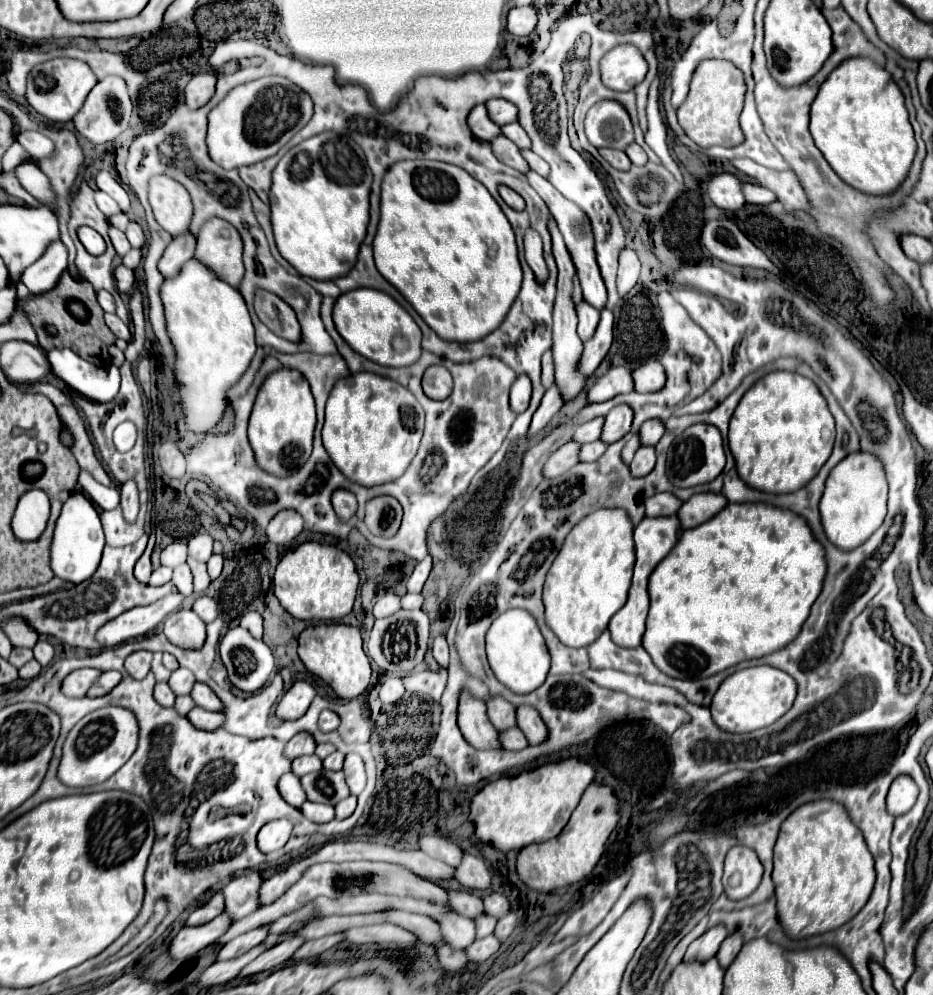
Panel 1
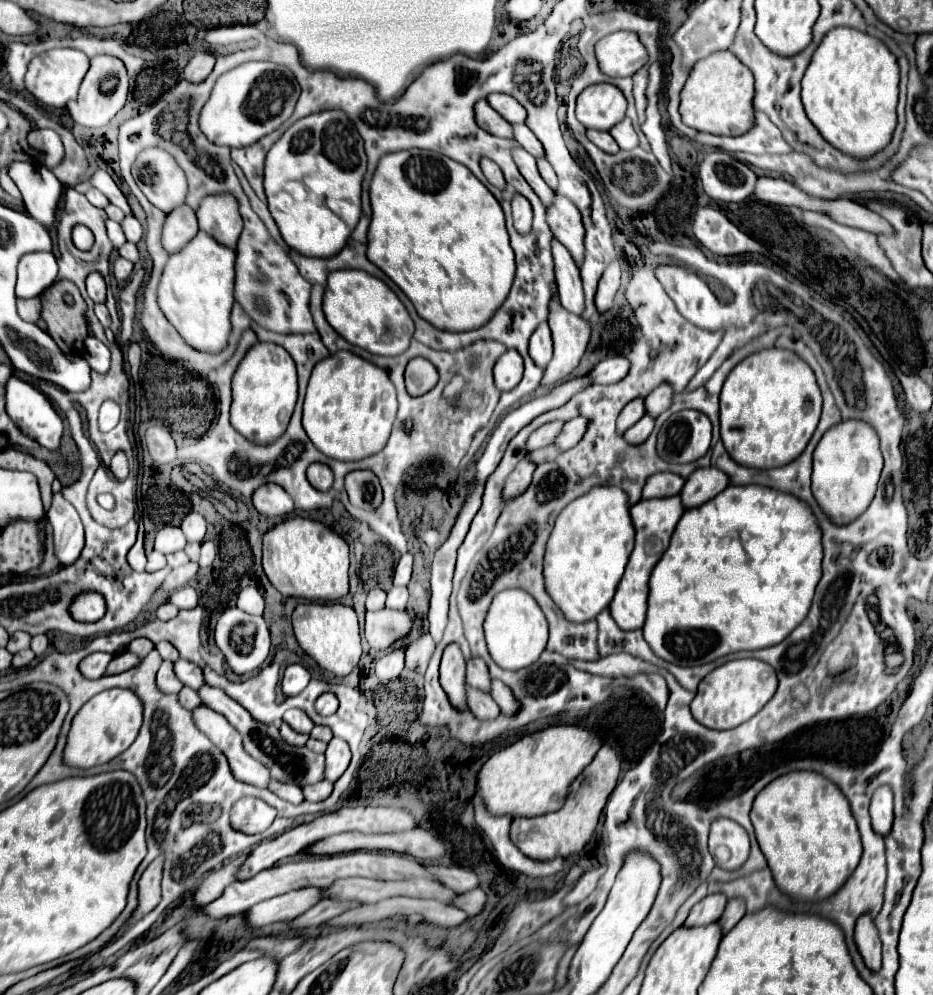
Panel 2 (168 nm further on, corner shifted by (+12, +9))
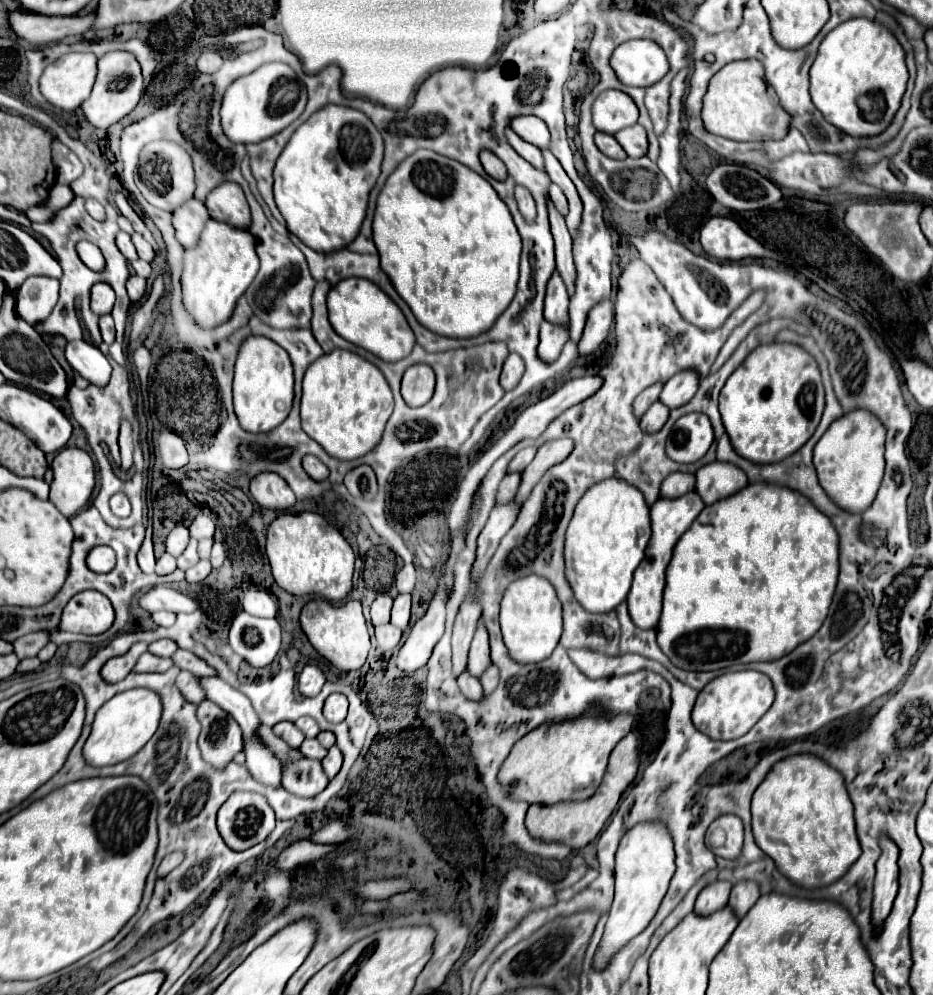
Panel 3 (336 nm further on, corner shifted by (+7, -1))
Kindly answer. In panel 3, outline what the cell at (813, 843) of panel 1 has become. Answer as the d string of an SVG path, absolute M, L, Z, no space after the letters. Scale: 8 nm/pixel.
M797 754L779 760L755 790L751 814L757 846L777 864L781 874L801 886L827 886L861 856L845 778L819 756Z

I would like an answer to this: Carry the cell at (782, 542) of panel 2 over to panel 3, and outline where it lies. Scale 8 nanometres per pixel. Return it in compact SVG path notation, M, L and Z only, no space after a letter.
M755 482L749 484L745 490L739 490L737 494L715 502L713 506L705 506L705 510L697 516L693 526L683 534L683 538L677 542L669 570L667 570L667 586L663 594L663 614L657 624L657 644L659 648L669 656L669 660L683 668L683 670L719 670L729 668L735 664L749 664L749 662L761 662L761 660L777 660L791 650L795 650L799 644L809 640L827 618L831 598L835 594L837 586L837 574L839 574L839 538L837 530L831 524L831 520L819 512L809 498L803 494L797 494L795 490L769 484L769 482Z

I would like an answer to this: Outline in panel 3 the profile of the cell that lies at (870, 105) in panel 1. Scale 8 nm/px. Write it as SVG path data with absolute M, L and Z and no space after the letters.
M851 18L835 26L821 42L811 66L811 98L825 120L851 136L875 136L883 132L905 94L905 52L897 38L879 22Z

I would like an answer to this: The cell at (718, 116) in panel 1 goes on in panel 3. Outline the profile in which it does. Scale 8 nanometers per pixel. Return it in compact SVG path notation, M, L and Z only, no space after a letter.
M755 58L729 62L711 78L707 94L703 98L701 118L711 134L739 142L781 140L789 132L789 124L791 124L791 114L787 114L779 106L779 98L775 90L765 82L765 68Z

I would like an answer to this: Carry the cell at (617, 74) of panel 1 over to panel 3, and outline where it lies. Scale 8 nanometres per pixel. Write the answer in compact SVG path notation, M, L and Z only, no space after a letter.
M629 40L613 52L611 68L623 84L647 88L669 72L669 62L653 40Z

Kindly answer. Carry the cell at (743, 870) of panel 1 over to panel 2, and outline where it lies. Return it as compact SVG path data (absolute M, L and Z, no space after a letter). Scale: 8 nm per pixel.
M714 820L708 844L716 866L722 870L738 870L750 856L748 834L734 820Z

